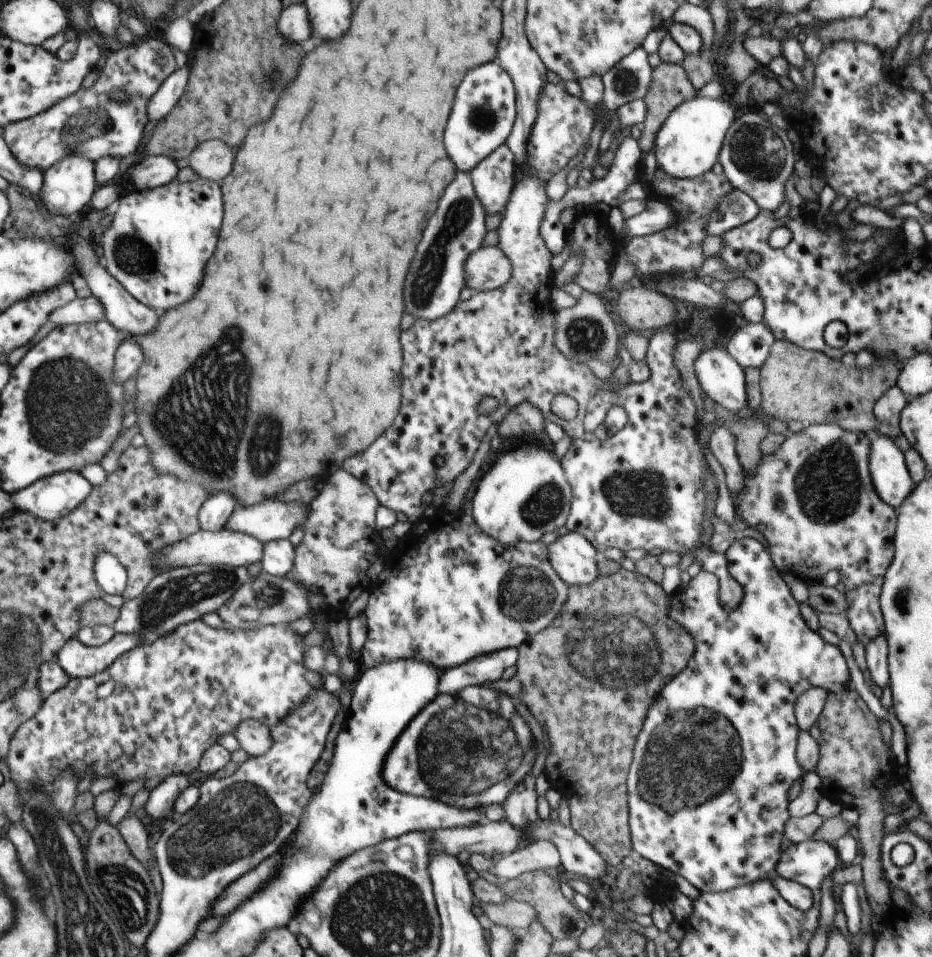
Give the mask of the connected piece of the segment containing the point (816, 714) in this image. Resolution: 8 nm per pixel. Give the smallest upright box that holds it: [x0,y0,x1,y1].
[794,688,829,732]

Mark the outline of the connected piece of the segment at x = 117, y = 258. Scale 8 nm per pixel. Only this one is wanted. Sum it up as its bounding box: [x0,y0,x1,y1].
[99,178,222,315]

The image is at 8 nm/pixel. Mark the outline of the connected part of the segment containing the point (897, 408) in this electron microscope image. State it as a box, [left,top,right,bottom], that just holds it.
[873,385,911,453]

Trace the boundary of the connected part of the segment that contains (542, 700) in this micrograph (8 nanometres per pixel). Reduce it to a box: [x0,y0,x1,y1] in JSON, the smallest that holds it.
[486,570,694,868]

